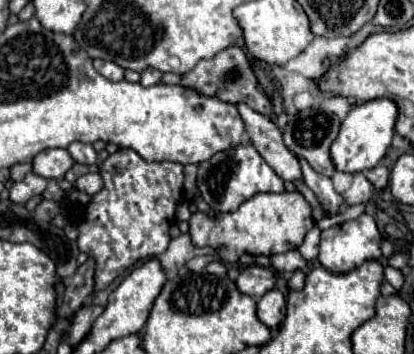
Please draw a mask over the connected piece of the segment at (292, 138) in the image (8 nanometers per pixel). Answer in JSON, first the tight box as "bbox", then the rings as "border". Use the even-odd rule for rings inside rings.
{"bbox":[283,110,341,178],"border":[[[301,110],[287,122],[283,142],[293,154],[305,158],[313,170],[331,178],[337,170],[329,148],[339,134],[339,126],[341,120],[337,114],[323,110]]]}

